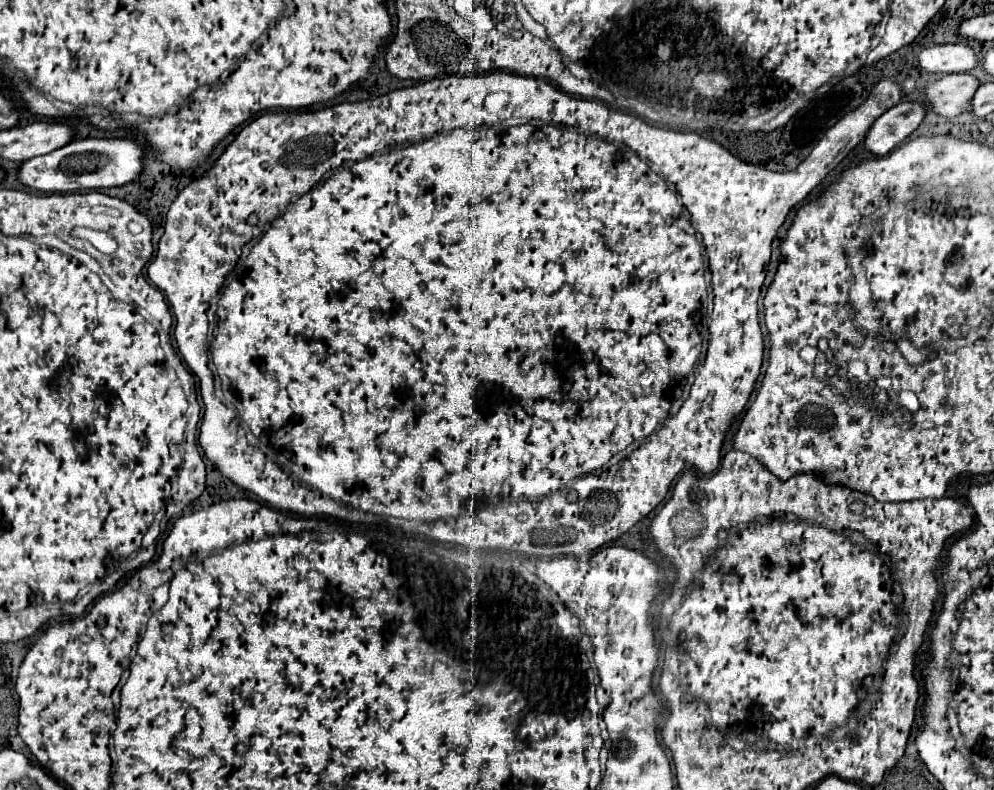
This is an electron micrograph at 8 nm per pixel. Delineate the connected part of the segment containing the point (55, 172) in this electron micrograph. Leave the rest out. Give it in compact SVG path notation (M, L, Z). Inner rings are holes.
M86 138L72 140L64 148L26 160L18 168L18 180L40 192L80 192L88 188L112 188L132 182L142 172L142 148L132 140Z

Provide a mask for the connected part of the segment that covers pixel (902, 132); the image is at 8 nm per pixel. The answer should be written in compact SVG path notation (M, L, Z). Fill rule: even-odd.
M900 102L870 126L862 148L874 156L886 156L904 142L924 120L924 108L918 102Z

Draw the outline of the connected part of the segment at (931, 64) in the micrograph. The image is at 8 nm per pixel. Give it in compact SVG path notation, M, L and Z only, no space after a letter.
M942 44L920 52L920 68L932 74L968 72L976 64L974 50L966 44Z

